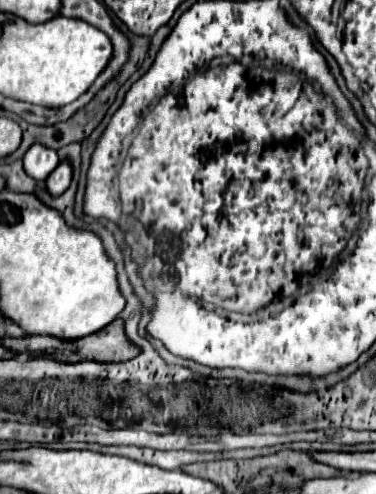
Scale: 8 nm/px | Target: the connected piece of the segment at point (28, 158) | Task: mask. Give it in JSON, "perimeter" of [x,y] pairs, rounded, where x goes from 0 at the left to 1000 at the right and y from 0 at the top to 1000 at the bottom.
{"perimeter":[[[106,289],[85,294],[69,306],[64,322],[59,322],[59,334],[64,334],[69,354],[80,354],[96,366],[117,366],[154,338],[154,330],[160,326],[154,326],[149,306],[144,302],[128,302],[128,298],[106,294]]]}

